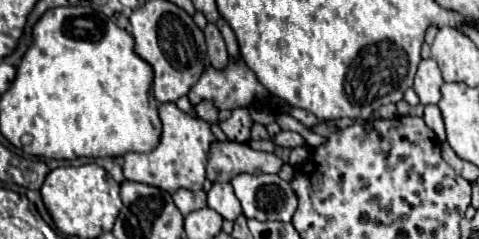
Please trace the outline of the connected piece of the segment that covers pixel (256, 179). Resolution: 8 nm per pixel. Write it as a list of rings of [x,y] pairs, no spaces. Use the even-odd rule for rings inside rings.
[[[240,174],[232,186],[246,218],[290,222],[296,212],[296,192],[276,174]]]

